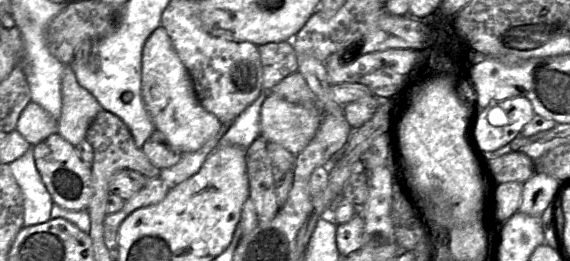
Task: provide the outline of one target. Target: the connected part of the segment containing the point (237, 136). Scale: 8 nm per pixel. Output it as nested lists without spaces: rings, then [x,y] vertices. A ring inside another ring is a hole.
[[[263,90],[256,101],[228,126],[218,145],[239,146],[246,150],[260,136],[260,112],[268,91]]]

